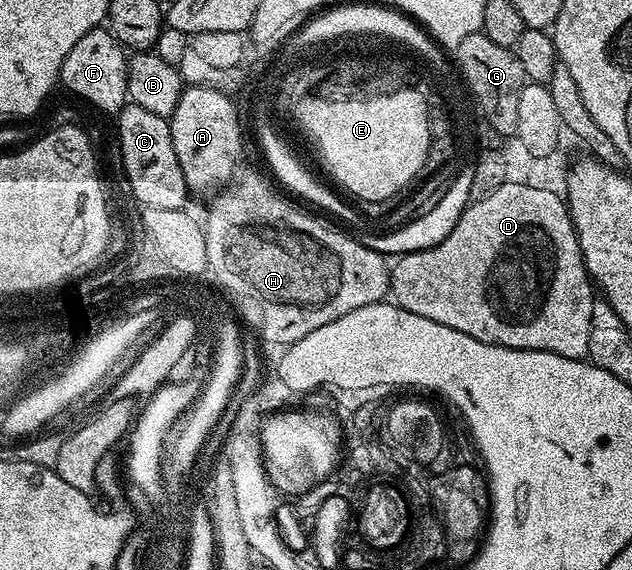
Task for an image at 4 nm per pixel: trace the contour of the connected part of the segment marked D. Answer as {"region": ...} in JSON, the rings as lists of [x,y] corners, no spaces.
{"region":[[[507,180],[496,191],[490,192],[485,199],[471,203],[462,212],[458,224],[454,224],[454,232],[446,236],[438,244],[425,250],[415,250],[409,254],[399,255],[391,263],[388,276],[391,301],[406,308],[406,312],[414,312],[414,316],[426,316],[426,320],[434,320],[434,324],[446,324],[446,328],[455,328],[458,332],[466,332],[466,336],[474,336],[474,340],[482,340],[491,346],[505,346],[515,350],[541,350],[554,352],[567,358],[588,358],[590,348],[590,316],[594,312],[597,299],[594,294],[594,283],[584,266],[584,257],[580,251],[580,241],[572,223],[572,214],[568,210],[567,201],[560,198],[552,190],[544,186],[527,186],[524,182]]]}

